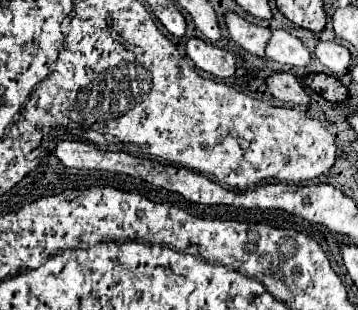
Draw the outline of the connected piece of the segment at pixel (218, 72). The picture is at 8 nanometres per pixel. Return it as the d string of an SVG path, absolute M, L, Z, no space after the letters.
M200 38L188 40L186 52L192 58L196 68L200 68L216 78L232 78L236 74L234 56L206 40L200 40Z

